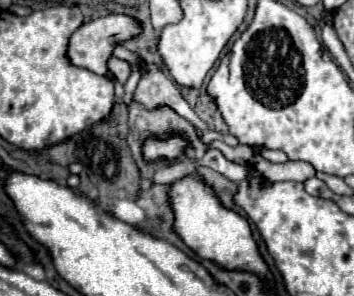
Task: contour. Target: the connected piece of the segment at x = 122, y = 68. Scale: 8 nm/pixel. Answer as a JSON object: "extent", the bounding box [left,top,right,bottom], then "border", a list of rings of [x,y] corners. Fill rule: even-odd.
{"extent":[108,56,132,84],"border":[[[114,56],[110,58],[108,68],[114,72],[114,76],[116,76],[116,80],[118,80],[120,84],[126,84],[126,80],[128,80],[128,76],[130,76],[130,72],[132,72],[132,66],[130,66],[128,62],[118,60],[118,58],[114,58]]]}

